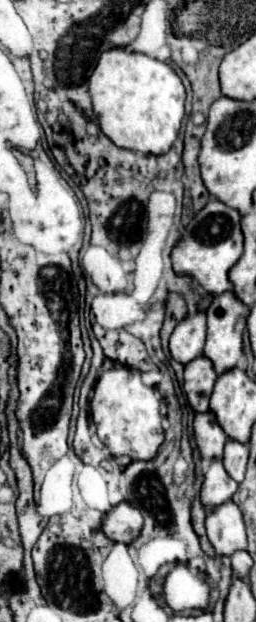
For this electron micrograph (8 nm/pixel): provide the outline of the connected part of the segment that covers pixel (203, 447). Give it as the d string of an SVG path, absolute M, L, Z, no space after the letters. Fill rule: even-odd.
M200 412L194 418L194 438L202 458L222 458L226 434L212 412Z

